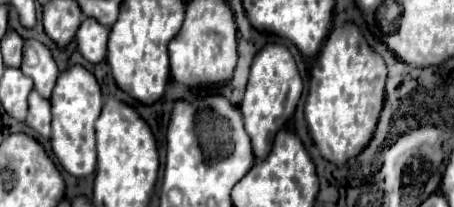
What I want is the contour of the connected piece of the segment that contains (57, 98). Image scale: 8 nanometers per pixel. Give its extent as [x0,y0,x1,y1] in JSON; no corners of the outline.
[50,65,102,177]

